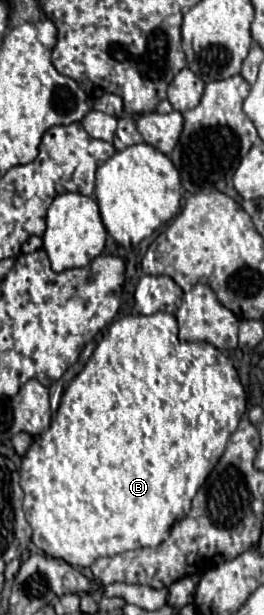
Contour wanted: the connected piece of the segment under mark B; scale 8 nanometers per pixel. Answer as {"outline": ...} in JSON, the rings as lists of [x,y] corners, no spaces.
{"outline":[[[156,312],[152,316],[122,316],[120,320],[112,322],[104,338],[98,342],[94,354],[86,362],[84,370],[64,390],[60,408],[56,412],[56,420],[50,424],[46,432],[34,438],[32,446],[22,456],[20,486],[24,490],[26,520],[32,526],[32,542],[48,556],[62,558],[72,566],[92,566],[100,556],[114,556],[126,550],[162,544],[172,524],[188,514],[192,498],[204,484],[210,470],[220,460],[228,444],[228,438],[236,430],[244,412],[246,412],[246,394],[230,358],[206,342],[180,342],[174,314]]]}

